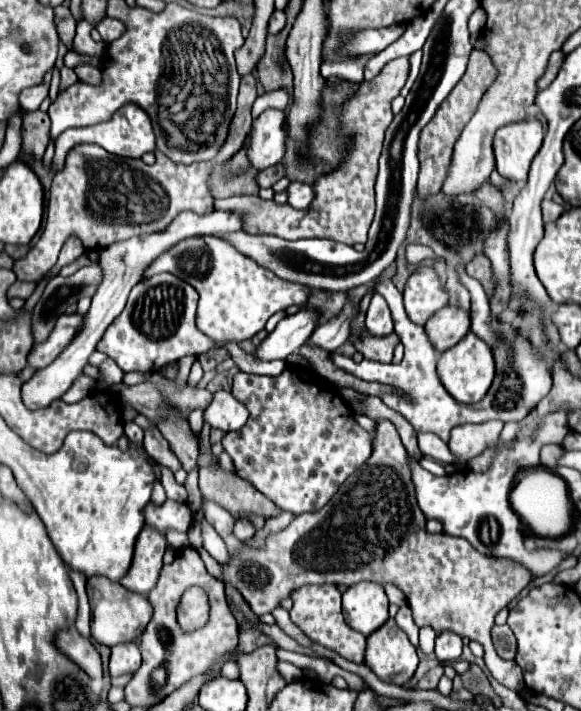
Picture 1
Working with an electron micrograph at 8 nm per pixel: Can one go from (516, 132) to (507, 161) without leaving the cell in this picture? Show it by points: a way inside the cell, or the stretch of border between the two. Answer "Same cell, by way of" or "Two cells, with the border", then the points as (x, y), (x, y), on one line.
Same cell, by way of (514, 148)

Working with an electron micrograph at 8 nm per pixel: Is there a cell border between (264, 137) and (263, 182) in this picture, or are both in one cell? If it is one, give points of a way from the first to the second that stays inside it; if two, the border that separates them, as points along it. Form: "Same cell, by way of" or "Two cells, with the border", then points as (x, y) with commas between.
Two cells, with the border (259, 173), (262, 173), (264, 170), (266, 170), (266, 168), (271, 168), (272, 166), (281, 163)

